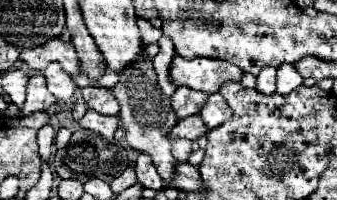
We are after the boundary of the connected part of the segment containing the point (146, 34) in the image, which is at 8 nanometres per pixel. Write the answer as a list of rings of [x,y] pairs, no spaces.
[[[137,17],[137,27],[139,27],[139,31],[141,31],[141,39],[143,39],[145,45],[149,45],[149,43],[157,43],[157,41],[159,41],[159,37],[161,37],[161,29],[155,29],[147,19]]]

